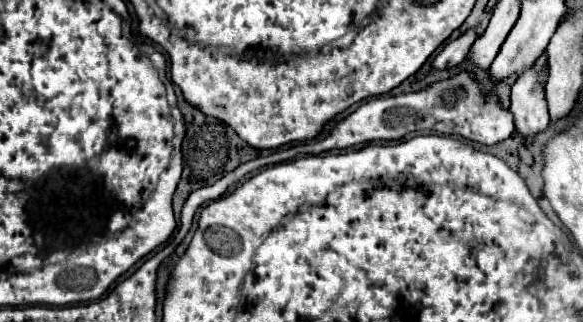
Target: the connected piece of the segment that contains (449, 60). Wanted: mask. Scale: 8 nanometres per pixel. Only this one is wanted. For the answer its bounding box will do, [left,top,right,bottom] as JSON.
[431,31,477,71]

